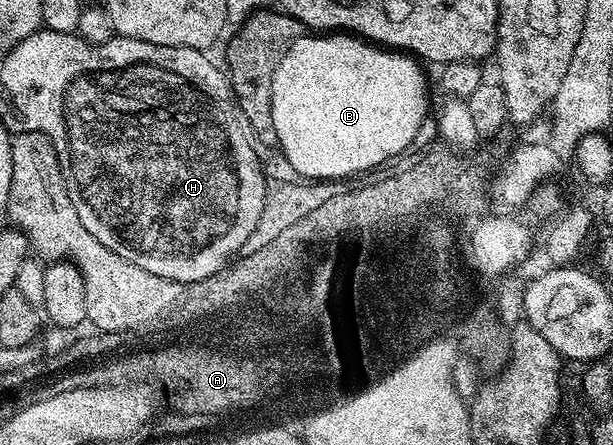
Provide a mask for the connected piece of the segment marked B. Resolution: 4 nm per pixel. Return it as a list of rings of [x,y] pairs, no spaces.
[[[305,33],[296,39],[283,53],[279,65],[275,69],[275,77],[271,81],[271,121],[277,134],[277,147],[286,155],[301,177],[309,181],[318,180],[348,180],[360,171],[369,171],[380,163],[396,157],[400,151],[408,149],[415,143],[419,133],[419,125],[427,118],[425,111],[429,107],[429,99],[425,96],[425,75],[421,72],[422,64],[416,58],[402,53],[397,49],[386,49],[374,45],[360,37],[349,33]]]

